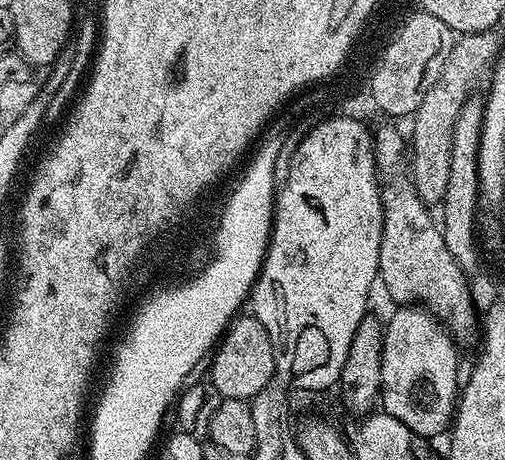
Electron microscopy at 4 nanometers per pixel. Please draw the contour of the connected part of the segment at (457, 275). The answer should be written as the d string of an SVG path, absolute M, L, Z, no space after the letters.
M383 127L373 135L375 145L375 170L379 176L379 185L383 193L383 236L379 250L378 282L383 283L385 290L391 294L392 304L418 305L431 312L460 344L476 342L481 323L477 316L477 308L471 296L469 277L453 261L453 253L445 246L442 226L433 216L432 208L417 197L415 185L410 174L405 170L405 135L395 127Z

